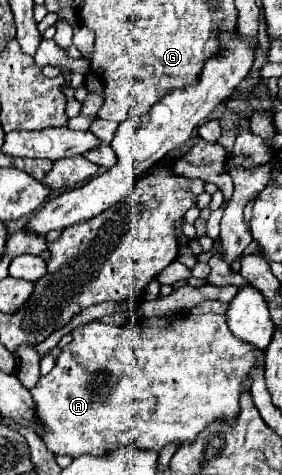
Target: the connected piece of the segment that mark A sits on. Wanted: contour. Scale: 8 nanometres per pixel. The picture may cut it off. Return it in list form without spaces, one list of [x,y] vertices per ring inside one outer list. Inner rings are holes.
[[[182,313],[182,315],[172,315],[172,317],[152,317],[152,319],[144,319],[140,323],[128,323],[124,327],[114,327],[114,325],[104,325],[104,323],[88,323],[84,327],[76,327],[72,331],[74,339],[70,345],[66,345],[60,353],[60,357],[56,359],[54,369],[40,377],[38,383],[30,389],[32,399],[34,399],[34,409],[36,409],[36,419],[40,421],[44,435],[42,441],[46,443],[46,449],[52,455],[70,455],[70,457],[78,457],[82,453],[94,453],[94,455],[102,455],[110,449],[116,447],[138,447],[138,449],[152,449],[152,451],[160,451],[164,445],[176,441],[178,445],[182,443],[190,443],[194,441],[194,437],[212,421],[216,419],[228,419],[234,421],[238,415],[238,399],[240,399],[240,391],[244,387],[250,387],[250,369],[256,363],[264,361],[264,353],[260,353],[258,349],[254,349],[254,345],[248,345],[246,341],[234,337],[226,325],[226,317],[224,315],[190,315],[190,313]]]

